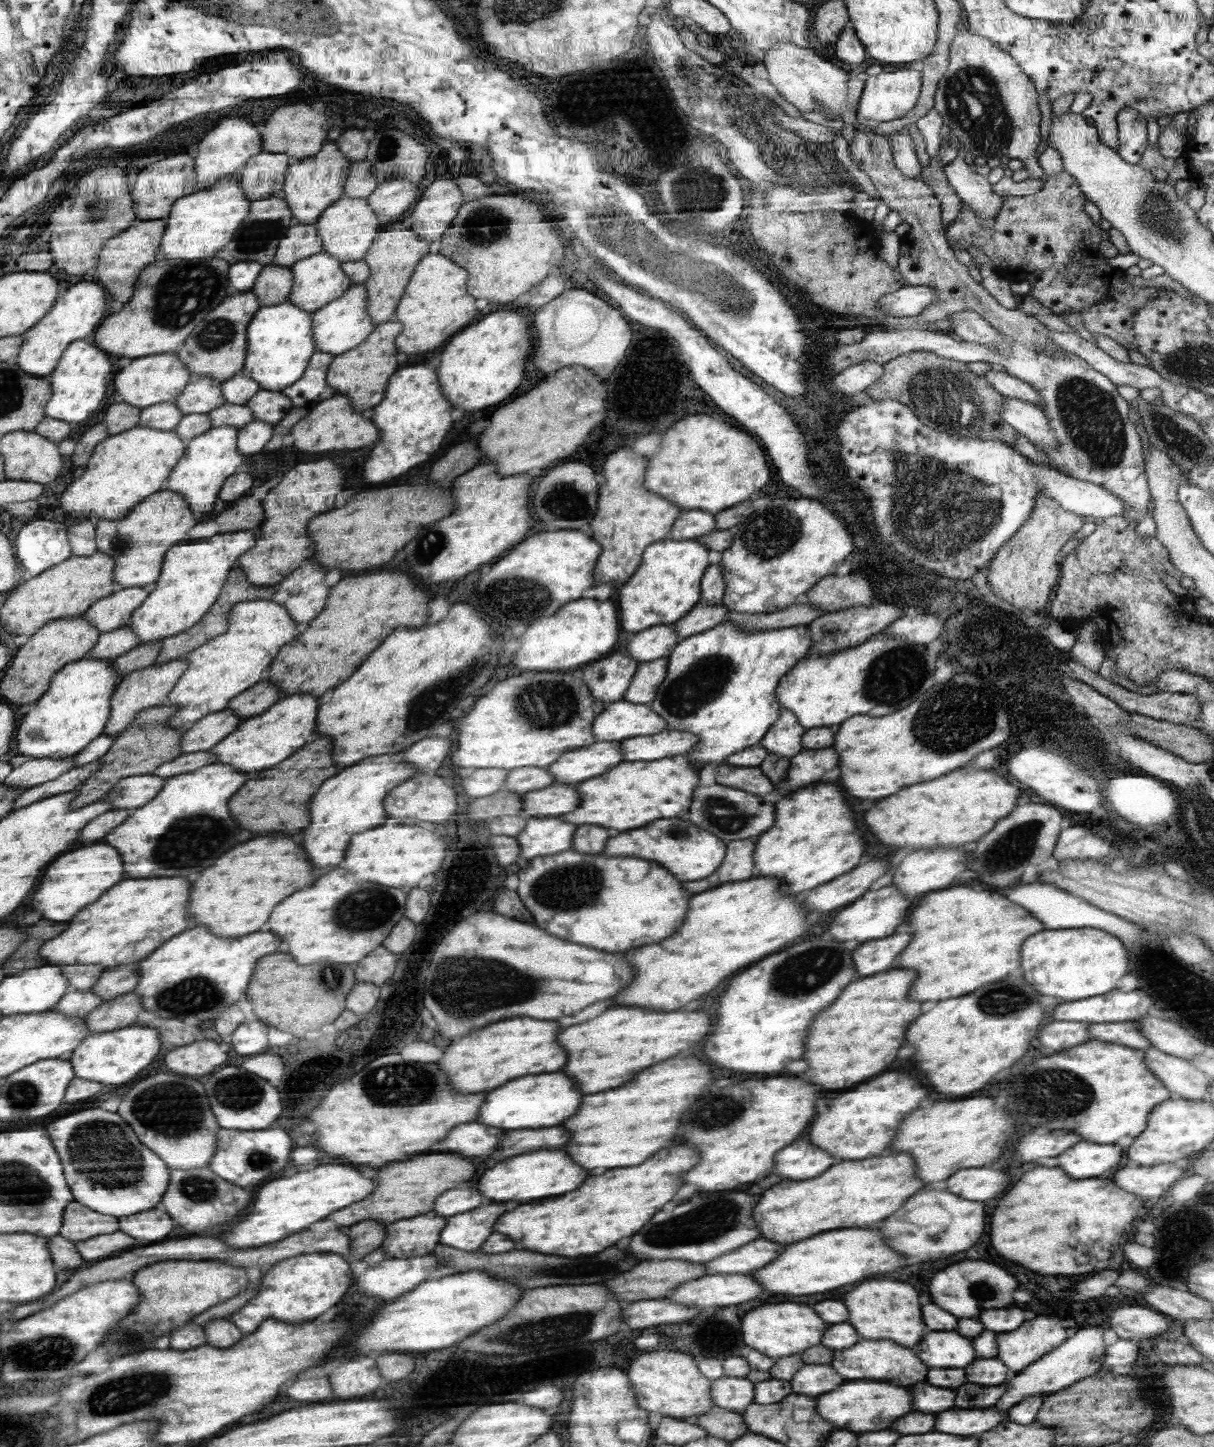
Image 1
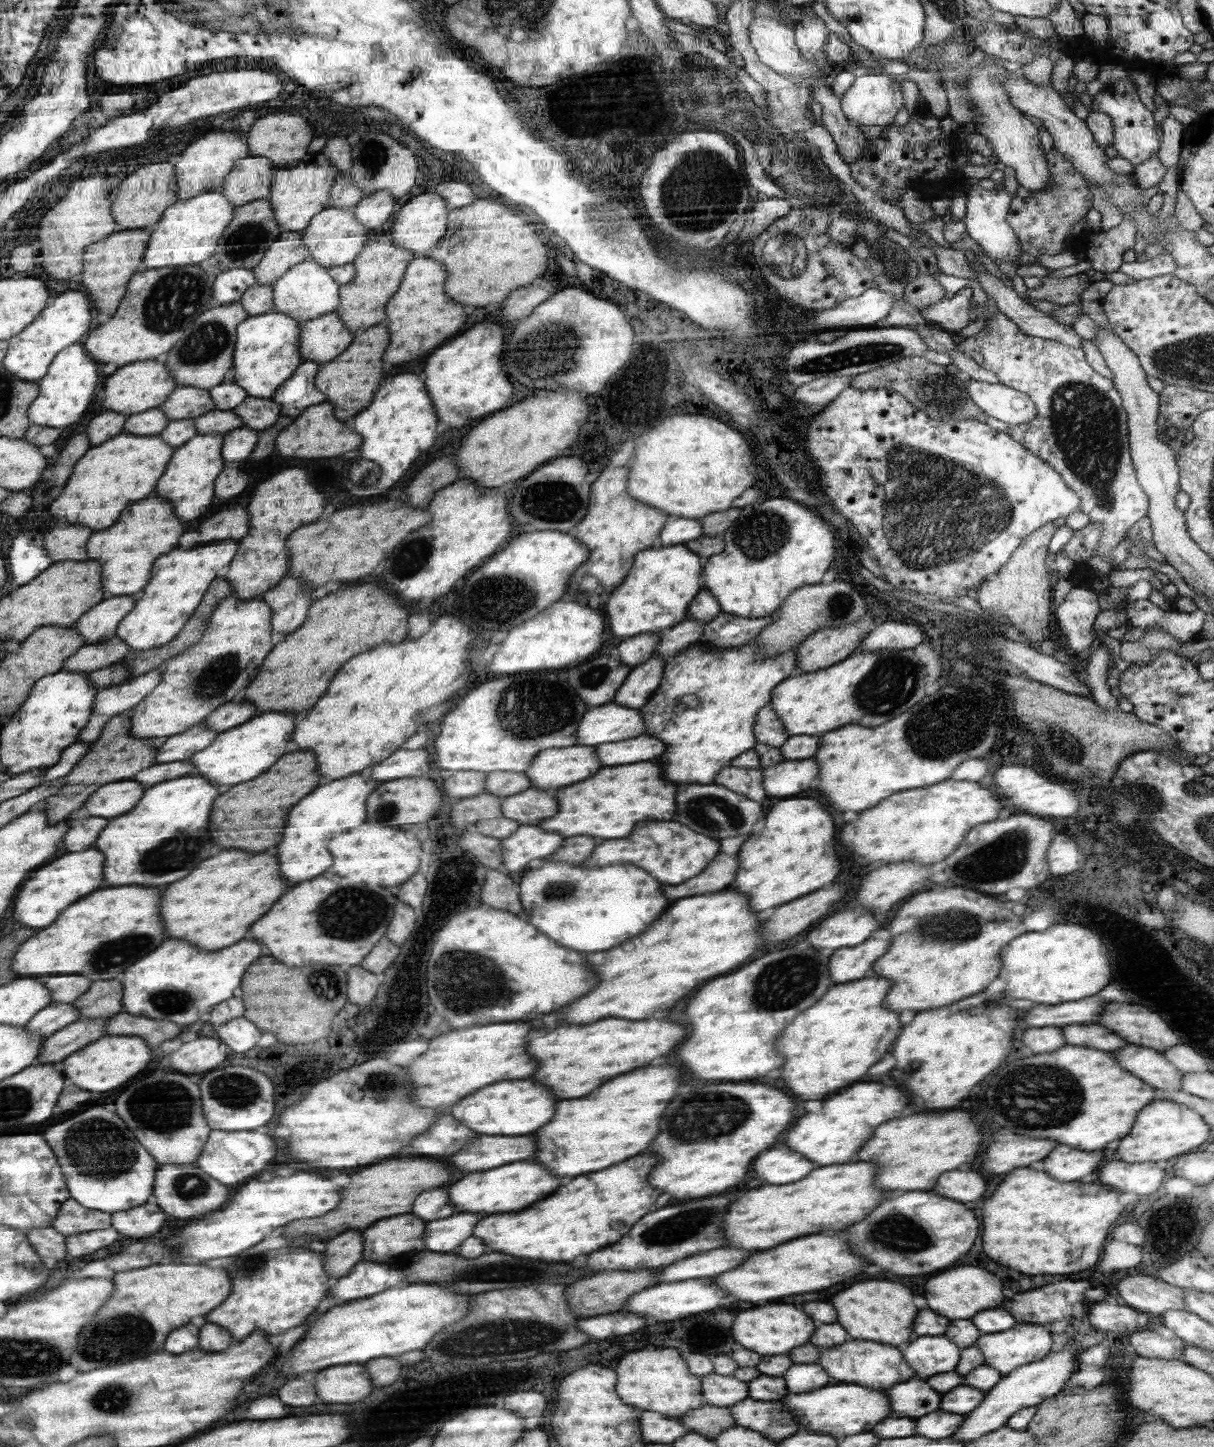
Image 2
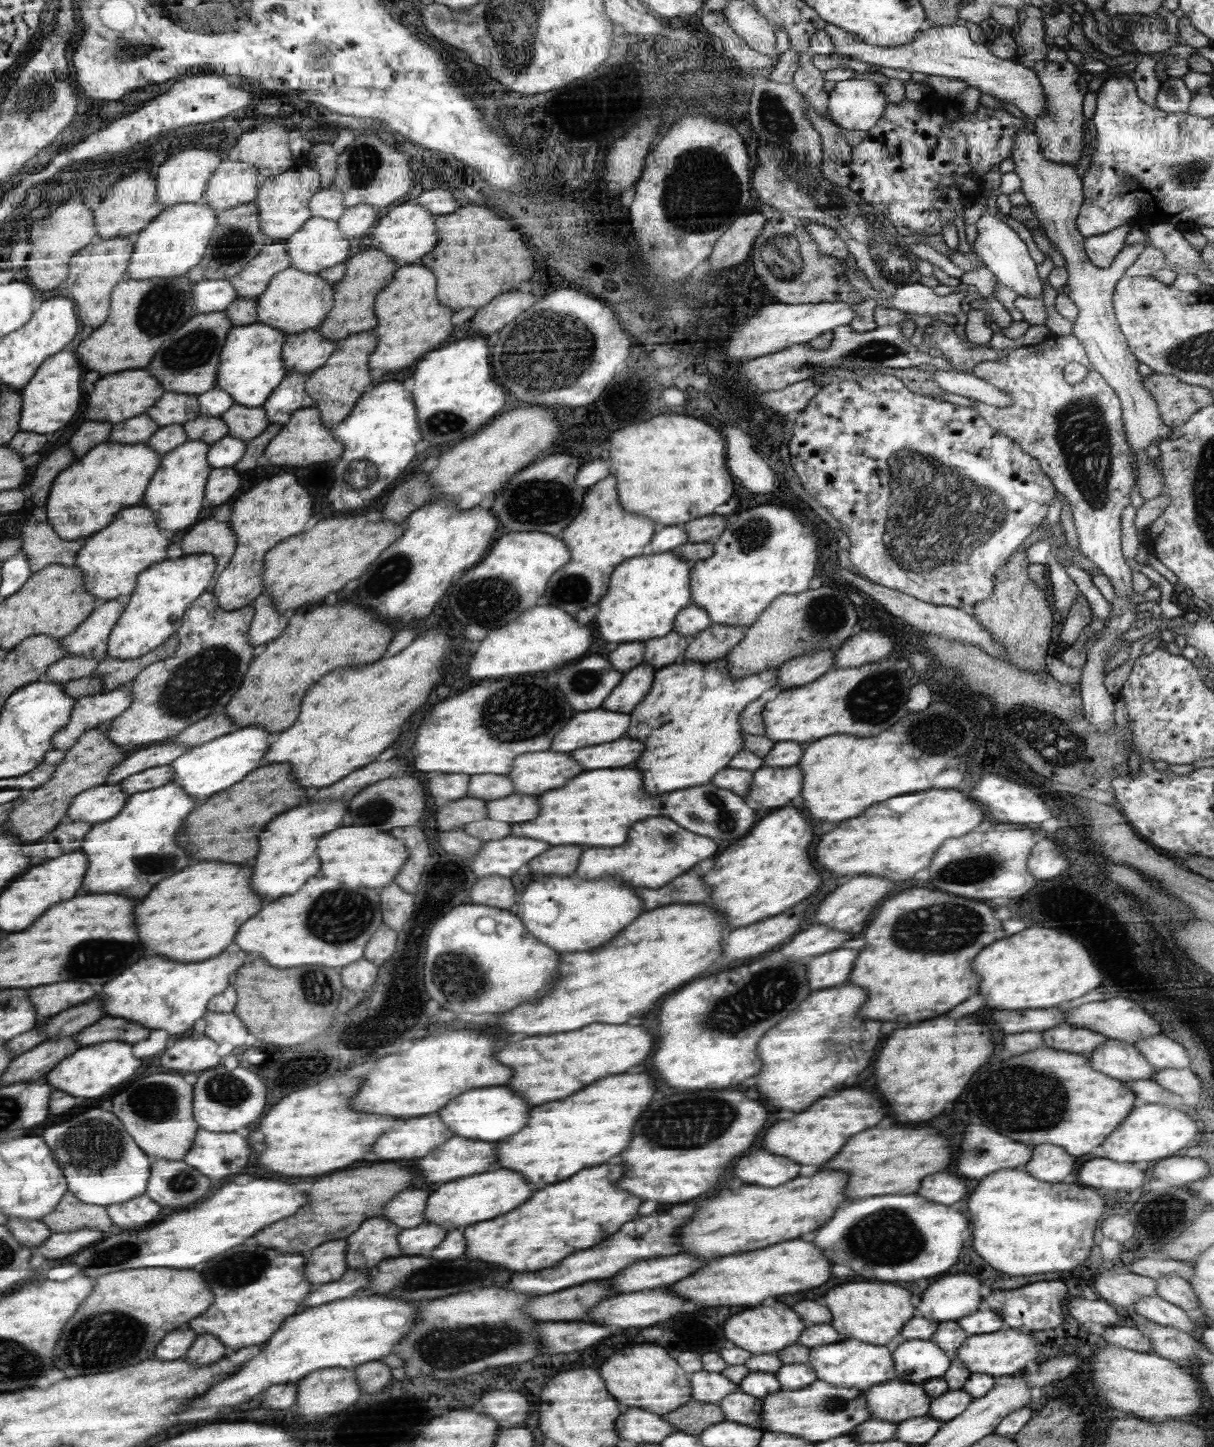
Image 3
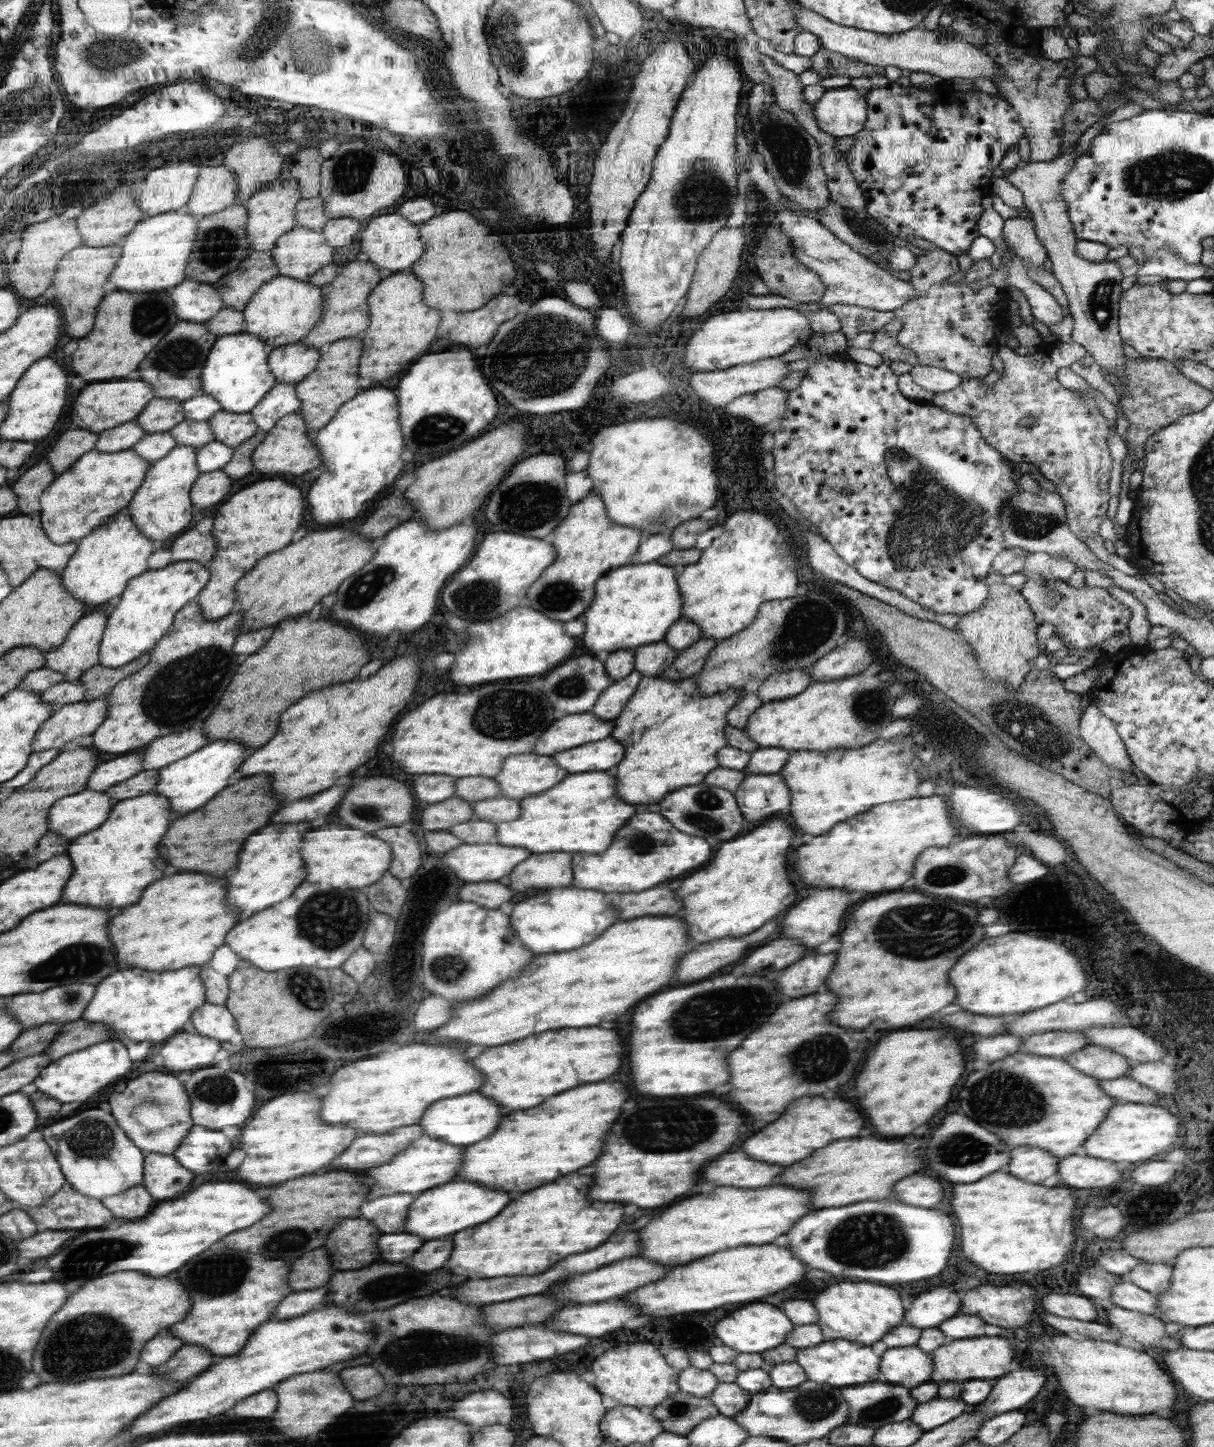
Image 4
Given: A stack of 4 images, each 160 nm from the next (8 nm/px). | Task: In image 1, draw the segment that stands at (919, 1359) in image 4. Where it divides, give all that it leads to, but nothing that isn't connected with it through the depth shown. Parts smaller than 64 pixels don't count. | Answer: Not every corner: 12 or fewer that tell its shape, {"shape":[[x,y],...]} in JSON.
{"shape":[[928,1332],[916,1352],[930,1368],[966,1368],[972,1340]]}

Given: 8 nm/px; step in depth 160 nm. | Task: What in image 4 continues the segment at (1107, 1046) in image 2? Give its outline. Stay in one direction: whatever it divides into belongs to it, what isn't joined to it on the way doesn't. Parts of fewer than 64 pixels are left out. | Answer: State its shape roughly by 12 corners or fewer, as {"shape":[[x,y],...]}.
{"shape":[[1048,1031],[1024,1040],[1024,1052],[1065,1058],[1089,1045],[1083,1032]]}

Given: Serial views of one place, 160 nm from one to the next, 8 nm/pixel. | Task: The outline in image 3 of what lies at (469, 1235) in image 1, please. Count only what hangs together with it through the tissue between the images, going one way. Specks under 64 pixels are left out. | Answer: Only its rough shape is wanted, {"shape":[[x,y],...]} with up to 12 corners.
{"shape":[[436,1224],[401,1229],[404,1255],[428,1257],[448,1228]]}

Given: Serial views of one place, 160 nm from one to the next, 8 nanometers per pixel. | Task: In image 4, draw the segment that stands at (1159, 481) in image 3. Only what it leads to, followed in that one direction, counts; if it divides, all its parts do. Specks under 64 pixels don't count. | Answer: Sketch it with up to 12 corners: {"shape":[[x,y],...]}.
{"shape":[[1076,145],[1008,176],[1073,316],[1072,338],[1123,376],[1122,268],[1074,252],[1061,195]]}

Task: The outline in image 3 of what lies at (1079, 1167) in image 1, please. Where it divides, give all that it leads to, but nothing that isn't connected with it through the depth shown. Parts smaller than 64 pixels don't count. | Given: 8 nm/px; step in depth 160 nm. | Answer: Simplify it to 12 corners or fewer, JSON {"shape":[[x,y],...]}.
{"shape":[[1034,1146],[1023,1168],[1038,1180],[1062,1182],[1078,1158],[1060,1146]]}

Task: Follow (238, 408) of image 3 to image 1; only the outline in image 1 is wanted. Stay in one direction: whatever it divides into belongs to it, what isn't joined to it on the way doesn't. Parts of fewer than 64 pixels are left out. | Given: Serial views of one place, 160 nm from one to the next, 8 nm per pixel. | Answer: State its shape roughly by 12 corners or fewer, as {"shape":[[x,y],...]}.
{"shape":[[260,389],[247,404],[255,418],[280,422],[293,402],[282,391]]}

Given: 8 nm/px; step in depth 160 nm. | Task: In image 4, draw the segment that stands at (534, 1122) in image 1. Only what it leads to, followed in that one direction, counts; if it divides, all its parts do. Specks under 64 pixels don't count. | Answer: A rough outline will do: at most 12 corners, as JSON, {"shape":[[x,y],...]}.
{"shape":[[480,1092],[444,1098],[419,1125],[470,1146],[496,1132],[502,1106]]}

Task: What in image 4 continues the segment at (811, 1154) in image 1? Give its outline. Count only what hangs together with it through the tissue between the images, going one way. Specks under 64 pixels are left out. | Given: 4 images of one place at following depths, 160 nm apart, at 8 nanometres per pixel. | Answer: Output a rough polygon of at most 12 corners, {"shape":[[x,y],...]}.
{"shape":[[730,1152],[706,1166],[718,1186],[770,1186],[784,1166]]}

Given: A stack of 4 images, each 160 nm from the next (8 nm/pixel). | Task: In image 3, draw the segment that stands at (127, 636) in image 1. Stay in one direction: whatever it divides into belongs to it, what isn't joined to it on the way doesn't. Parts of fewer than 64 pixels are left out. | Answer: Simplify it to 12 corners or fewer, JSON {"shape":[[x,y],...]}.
{"shape":[[68,655],[42,679],[64,684],[92,675],[100,659]]}

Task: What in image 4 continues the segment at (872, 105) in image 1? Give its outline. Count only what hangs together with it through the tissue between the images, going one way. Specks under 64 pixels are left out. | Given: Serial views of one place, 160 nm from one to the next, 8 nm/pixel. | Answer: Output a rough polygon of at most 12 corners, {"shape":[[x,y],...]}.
{"shape":[[852,86],[827,89],[816,122],[836,138],[865,125],[866,97]]}

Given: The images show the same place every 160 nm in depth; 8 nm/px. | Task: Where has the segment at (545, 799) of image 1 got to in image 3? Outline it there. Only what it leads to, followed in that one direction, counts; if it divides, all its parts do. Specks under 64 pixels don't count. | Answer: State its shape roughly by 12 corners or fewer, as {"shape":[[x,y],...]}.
{"shape":[[512,794],[488,802],[488,816],[508,824],[534,820],[538,798]]}

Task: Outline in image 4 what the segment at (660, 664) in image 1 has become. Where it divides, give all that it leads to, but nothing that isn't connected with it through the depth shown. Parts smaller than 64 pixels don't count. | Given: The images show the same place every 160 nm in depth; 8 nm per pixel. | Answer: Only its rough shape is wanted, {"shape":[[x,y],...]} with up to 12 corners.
{"shape":[[635,670],[598,698],[592,713],[614,721],[636,693],[643,674]]}

